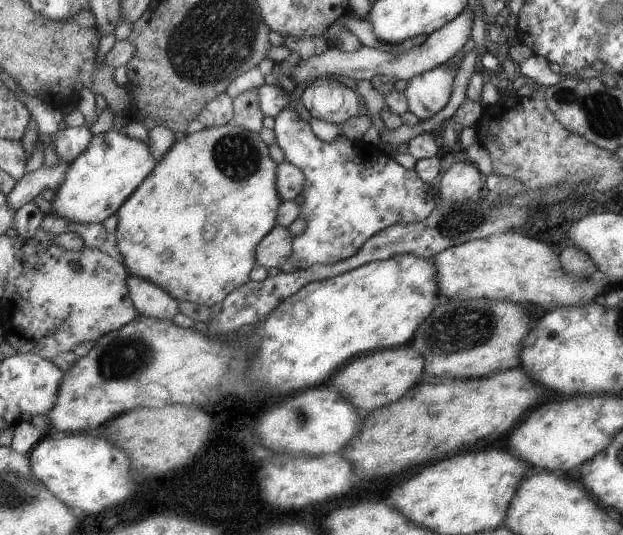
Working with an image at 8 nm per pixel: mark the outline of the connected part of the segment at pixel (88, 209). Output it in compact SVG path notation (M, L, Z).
M112 129L95 134L88 147L69 165L65 180L55 189L51 213L81 224L103 223L135 193L158 161L151 154L149 137L135 140Z

